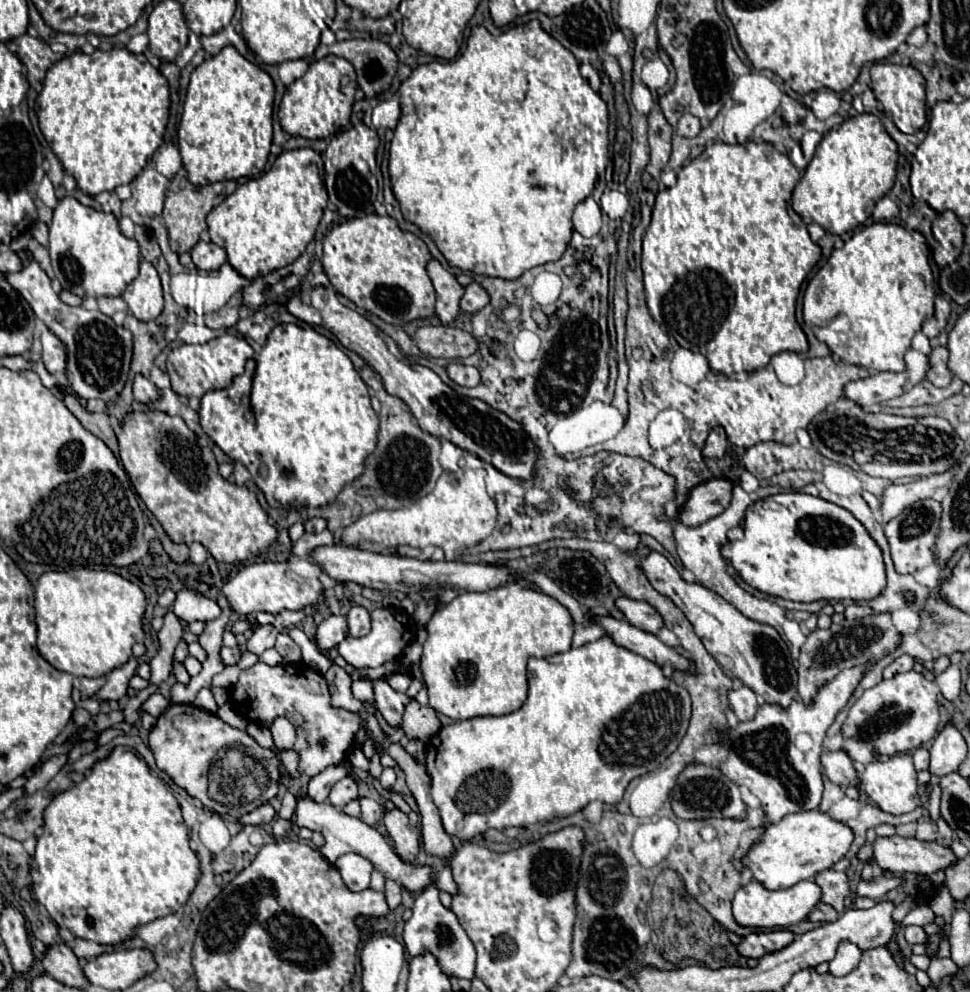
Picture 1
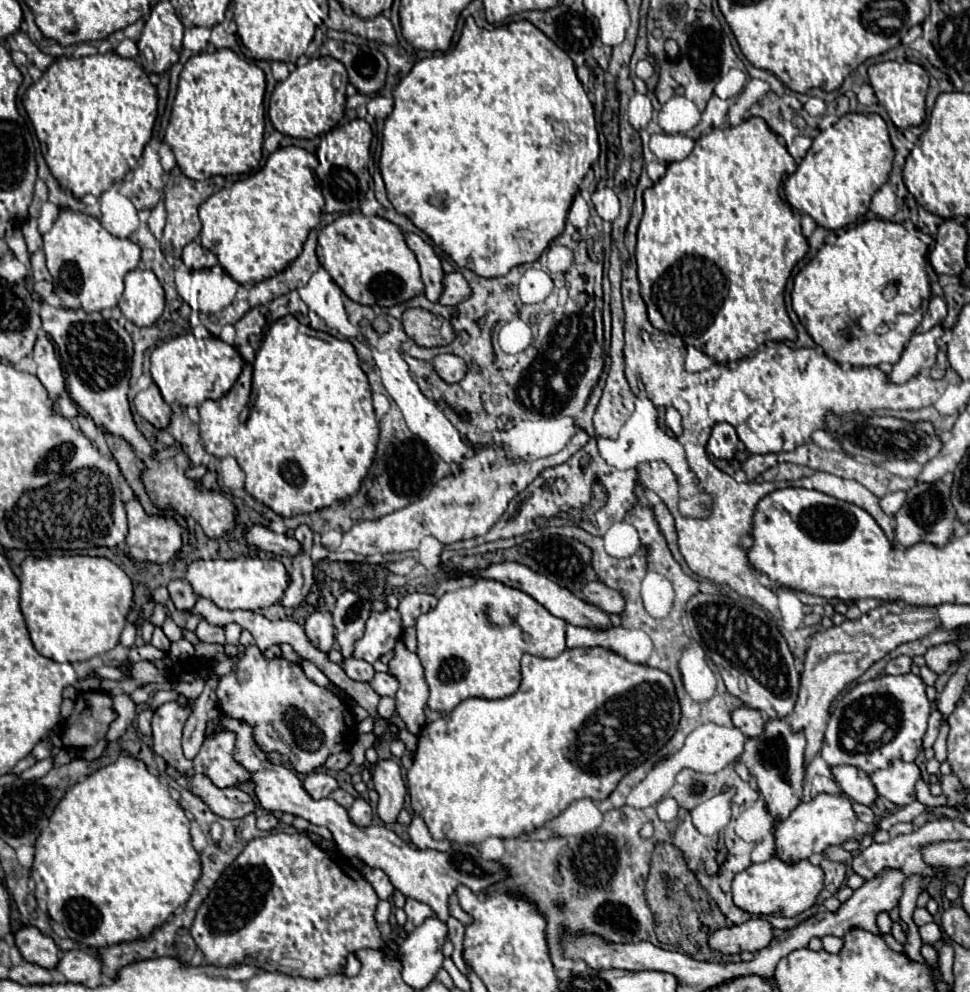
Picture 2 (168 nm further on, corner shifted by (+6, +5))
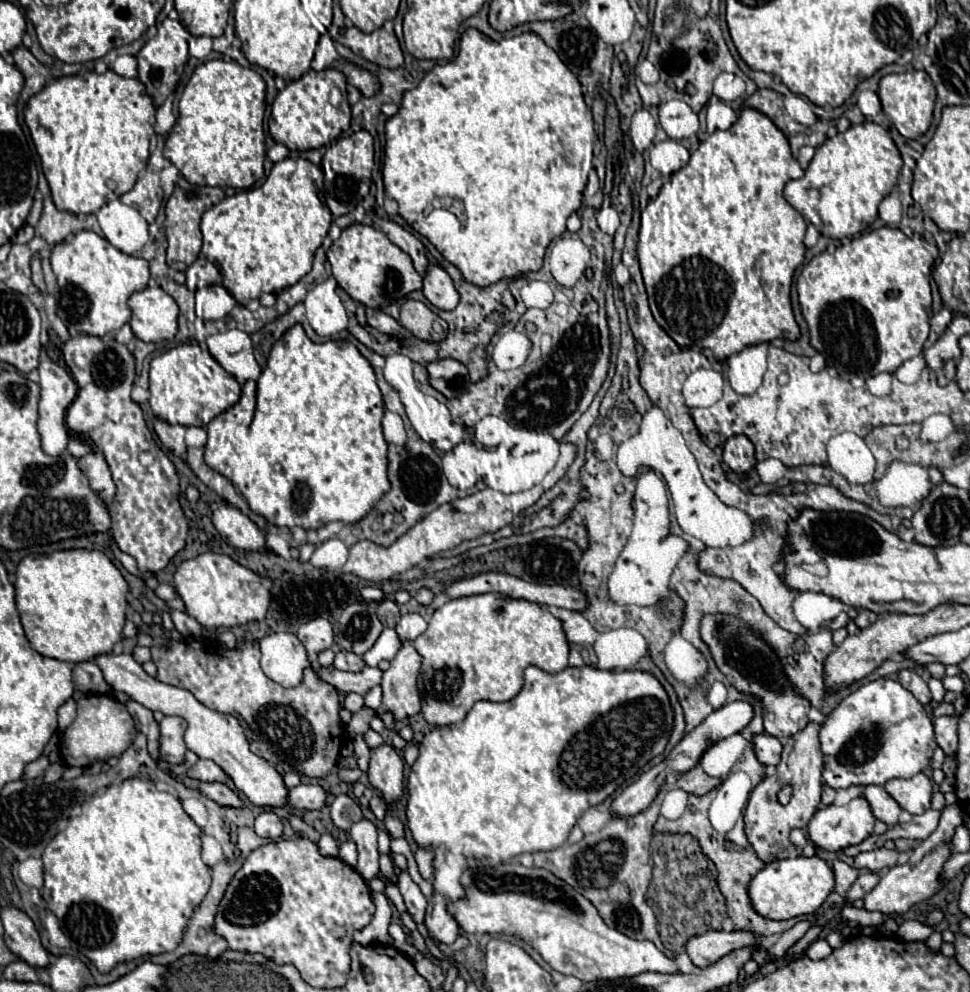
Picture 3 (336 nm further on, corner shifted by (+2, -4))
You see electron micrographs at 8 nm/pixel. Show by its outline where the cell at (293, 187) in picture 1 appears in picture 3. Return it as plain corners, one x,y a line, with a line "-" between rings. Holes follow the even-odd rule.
305,158
277,162
259,188
223,198
201,220
203,256
223,274
223,286
245,306
267,292
281,292
299,282
313,262
315,250
331,226
331,212
319,198
316,185
323,185
320,166

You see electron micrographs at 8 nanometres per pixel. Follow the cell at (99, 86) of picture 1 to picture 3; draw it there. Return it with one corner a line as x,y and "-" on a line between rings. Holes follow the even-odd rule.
107,70
105,74
87,72
85,76
63,76
59,80
53,80
41,92
29,98
24,117
41,158
43,174
47,178
47,182
43,174
39,178
39,192
43,194
43,214
39,224
35,226
35,234
41,236
49,246
55,246
69,234
81,232
85,228
85,224
75,214
95,214
105,202
119,198
133,188
137,174
149,160
149,146
151,138
155,136
155,106
145,86
141,86
137,78
123,78
113,70

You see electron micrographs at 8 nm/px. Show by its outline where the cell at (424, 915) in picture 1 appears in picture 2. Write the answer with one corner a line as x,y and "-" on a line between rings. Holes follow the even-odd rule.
407,899
405,913
407,913
407,923
403,925
405,933
411,933
417,925
421,925
421,921
425,921
425,917
433,917
433,909
415,899

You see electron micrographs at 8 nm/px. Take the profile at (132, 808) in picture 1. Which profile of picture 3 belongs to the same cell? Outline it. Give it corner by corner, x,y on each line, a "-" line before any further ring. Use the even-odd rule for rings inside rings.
131,778
125,780
121,786
109,786
105,794
93,796
81,806
81,814
77,818
71,818
67,828
59,832
51,844
43,852
43,866
45,866
45,886
41,888
41,896
47,902
47,908
59,918
59,924
65,932
65,936
71,940
71,948
85,958
89,958
101,974
107,974
117,966
119,962
131,962
141,956
153,956
153,954
163,954
171,952
177,948
177,944
183,940
185,926
193,914
193,910
201,904
205,898
209,884
211,884
211,870
209,866
201,860
201,828
191,820
191,816
183,810
181,800
171,796
169,792
159,792
153,782

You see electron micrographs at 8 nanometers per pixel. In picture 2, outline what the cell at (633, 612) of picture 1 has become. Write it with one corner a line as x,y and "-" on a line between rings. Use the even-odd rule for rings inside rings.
593,581
585,585
581,593
585,601
603,609
609,615
621,615
621,609
625,609
625,597
621,597
621,593
617,593
615,589
601,585
601,581

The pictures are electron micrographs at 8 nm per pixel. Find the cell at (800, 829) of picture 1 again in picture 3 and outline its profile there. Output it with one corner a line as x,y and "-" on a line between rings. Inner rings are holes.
855,798
845,806
827,806
817,810
807,830
817,848
837,852
863,842
871,836
877,818
865,798

